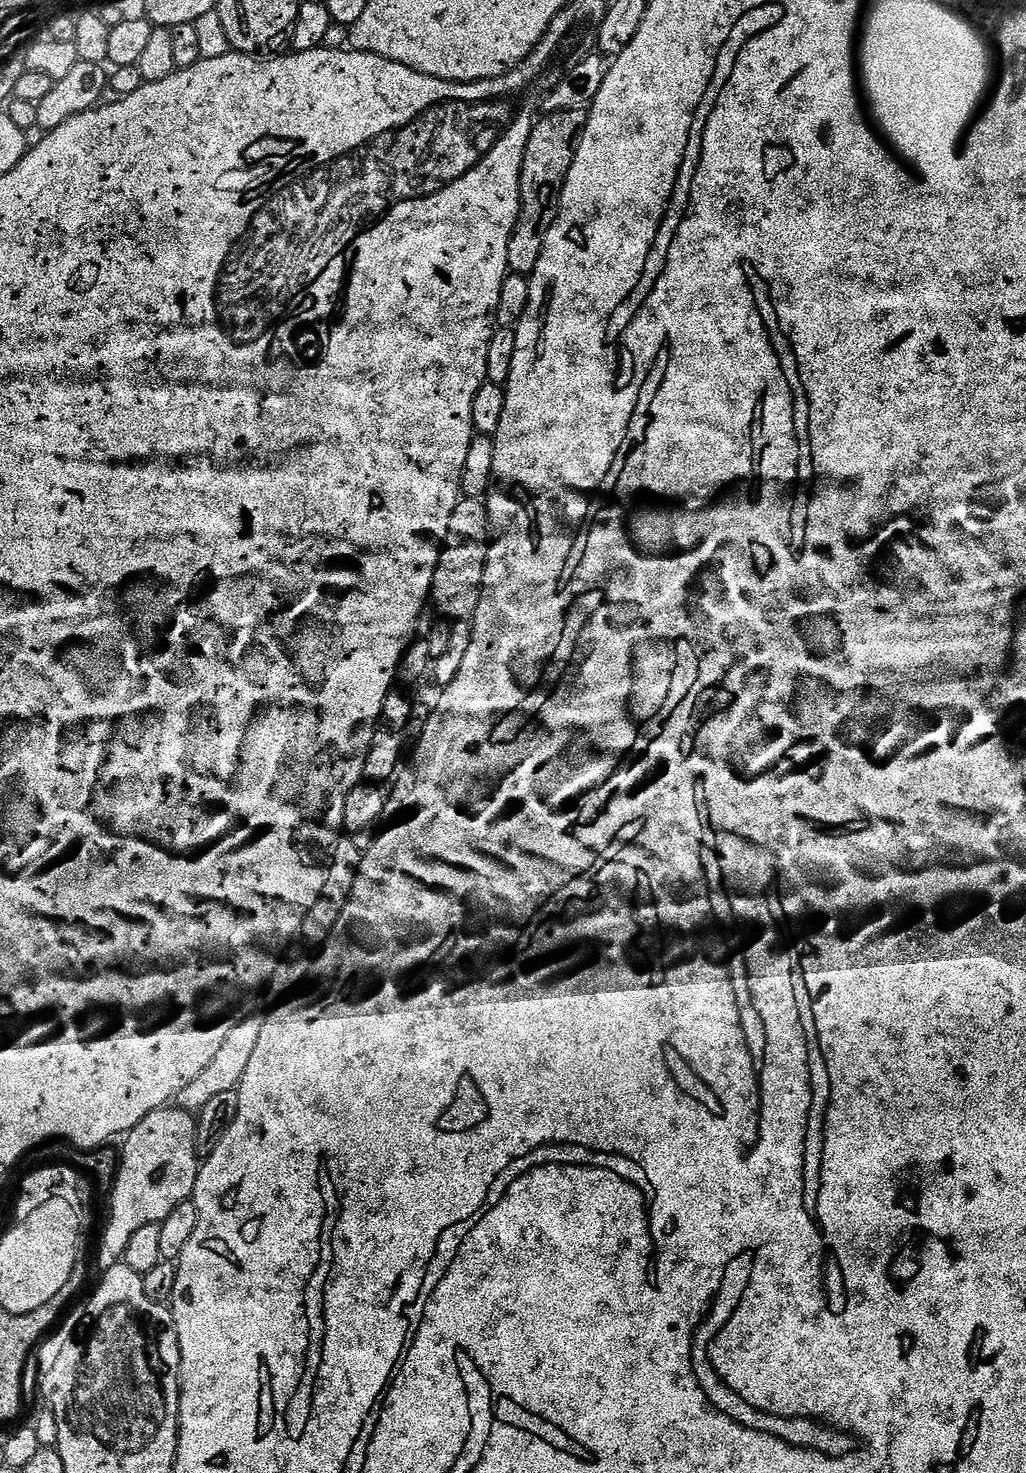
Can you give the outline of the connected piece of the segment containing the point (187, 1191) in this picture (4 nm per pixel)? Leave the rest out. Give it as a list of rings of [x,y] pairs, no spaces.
[[[179,1106],[146,1114],[146,1118],[123,1137],[122,1143],[120,1172],[110,1193],[112,1209],[100,1240],[100,1252],[108,1262],[123,1257],[130,1237],[142,1230],[142,1226],[160,1225],[179,1204],[191,1201],[202,1163],[196,1145],[196,1116]]]

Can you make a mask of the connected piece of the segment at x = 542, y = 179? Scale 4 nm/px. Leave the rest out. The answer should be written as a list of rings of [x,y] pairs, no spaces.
[[[585,109],[562,110],[541,115],[532,125],[520,171],[520,213],[510,238],[508,266],[513,273],[531,274],[544,249],[544,236],[560,208],[560,191],[576,157],[576,142],[583,132],[588,113]]]

